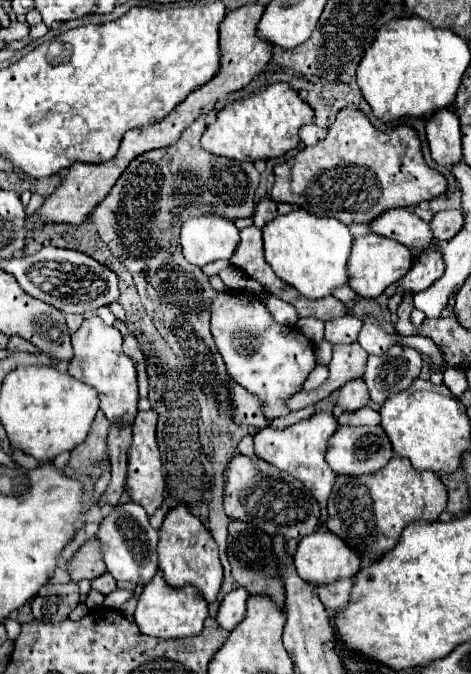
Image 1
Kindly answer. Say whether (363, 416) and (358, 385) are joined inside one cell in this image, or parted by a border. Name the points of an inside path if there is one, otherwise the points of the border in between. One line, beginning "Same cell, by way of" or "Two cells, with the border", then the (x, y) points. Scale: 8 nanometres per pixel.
Two cells, with the border (343, 411), (356, 412), (357, 410), (359, 410), (359, 408), (364, 408), (368, 405), (371, 405)

